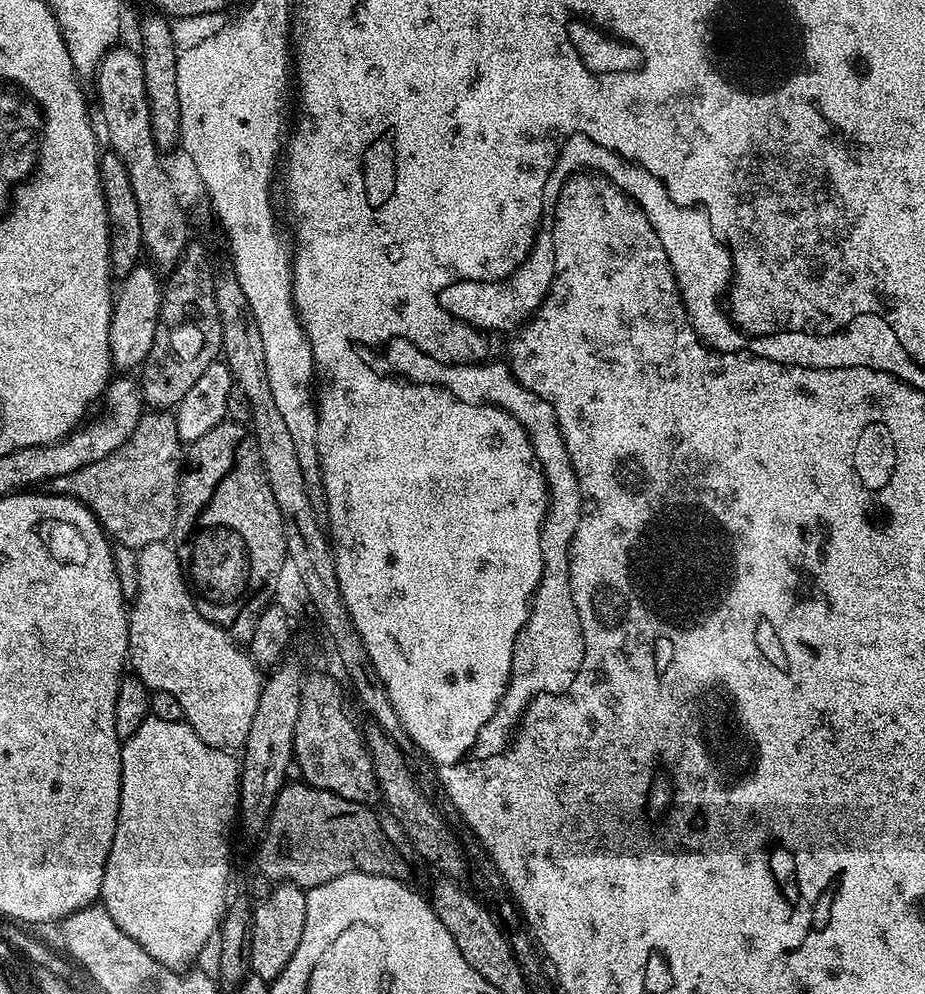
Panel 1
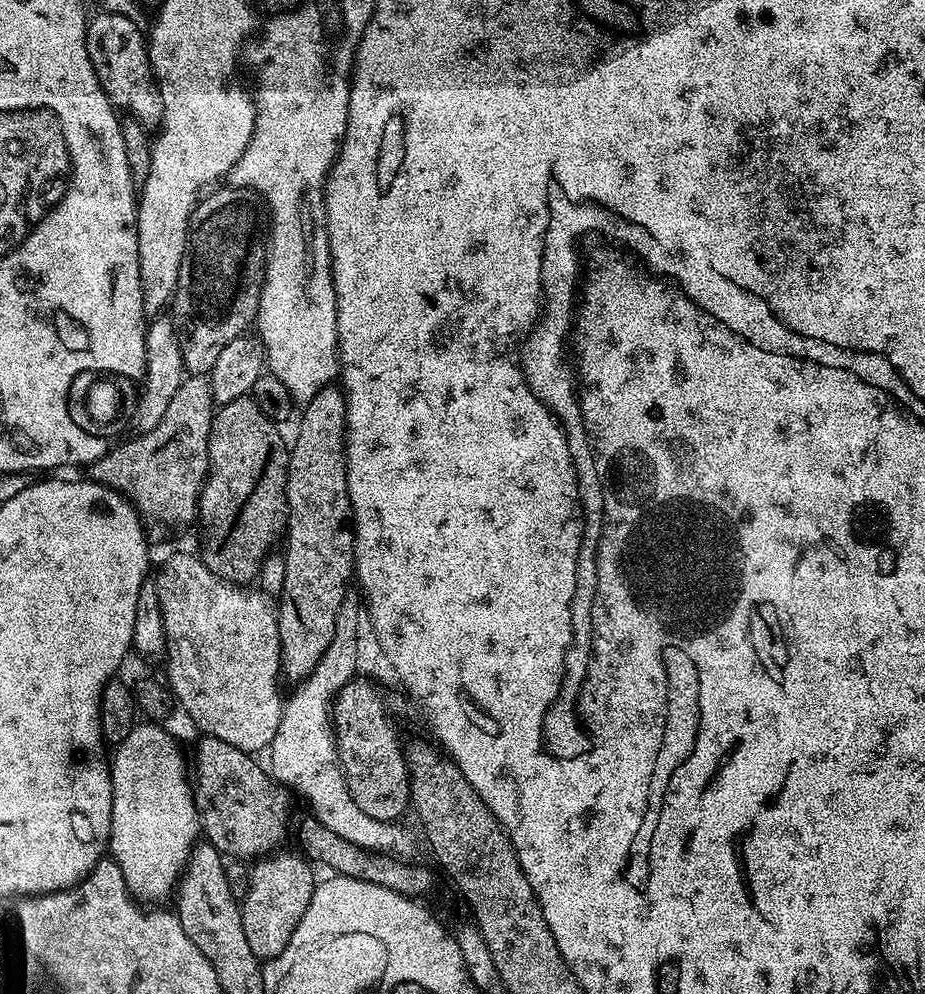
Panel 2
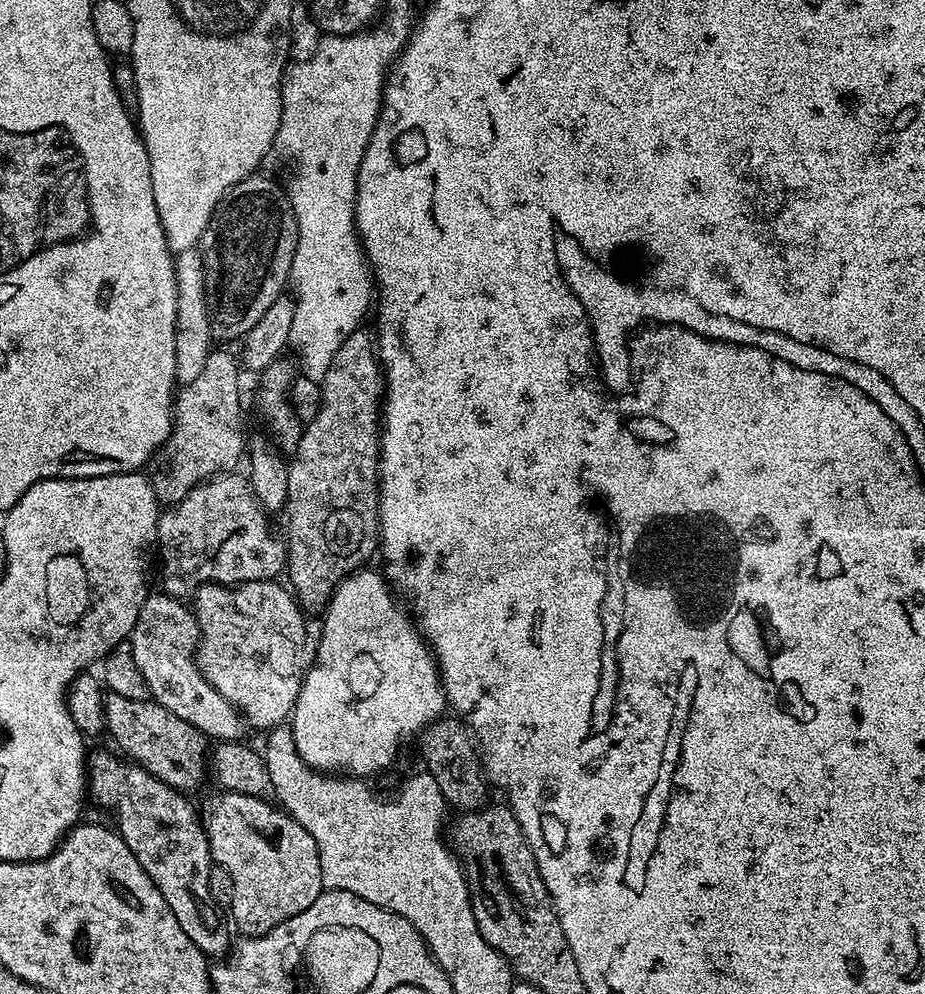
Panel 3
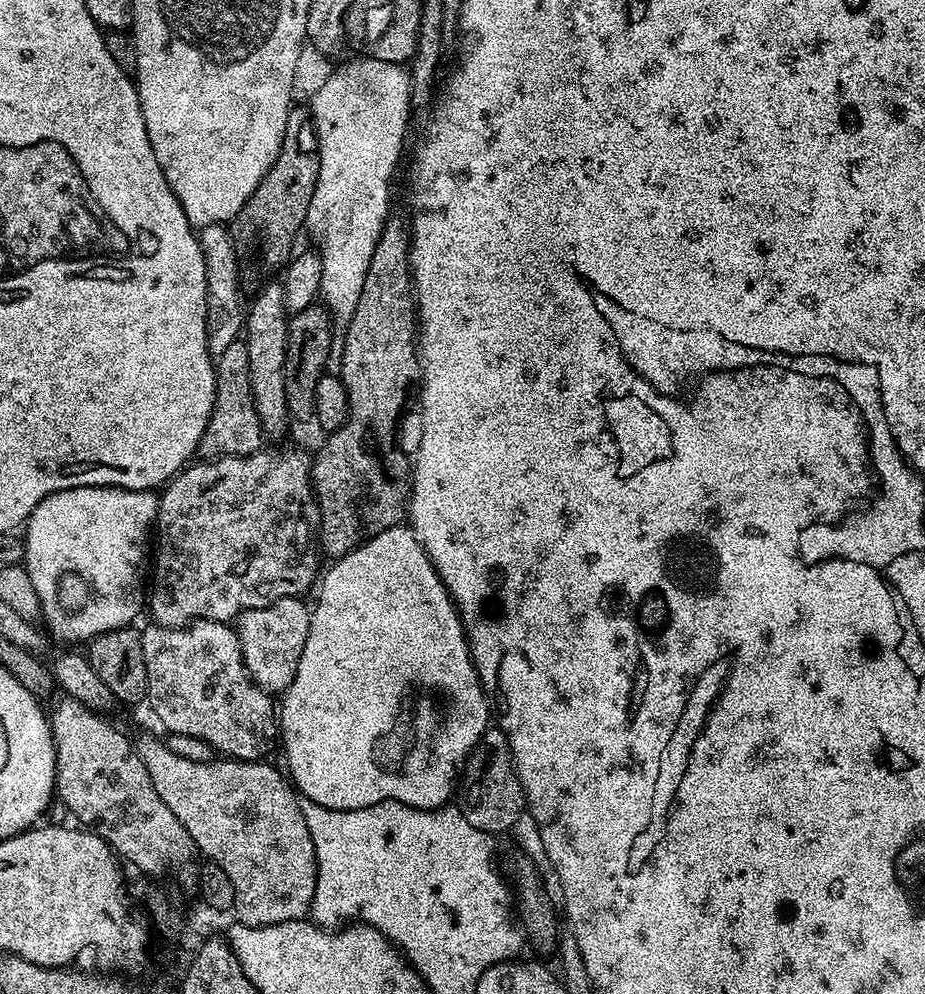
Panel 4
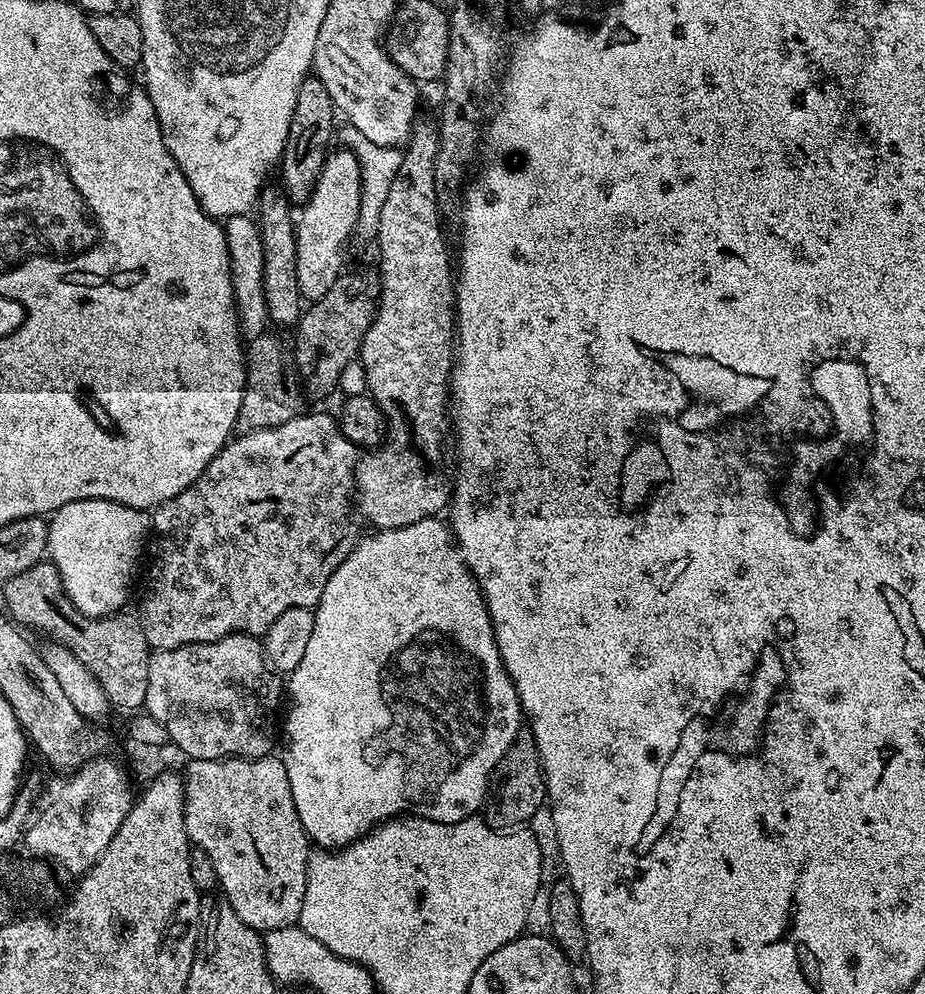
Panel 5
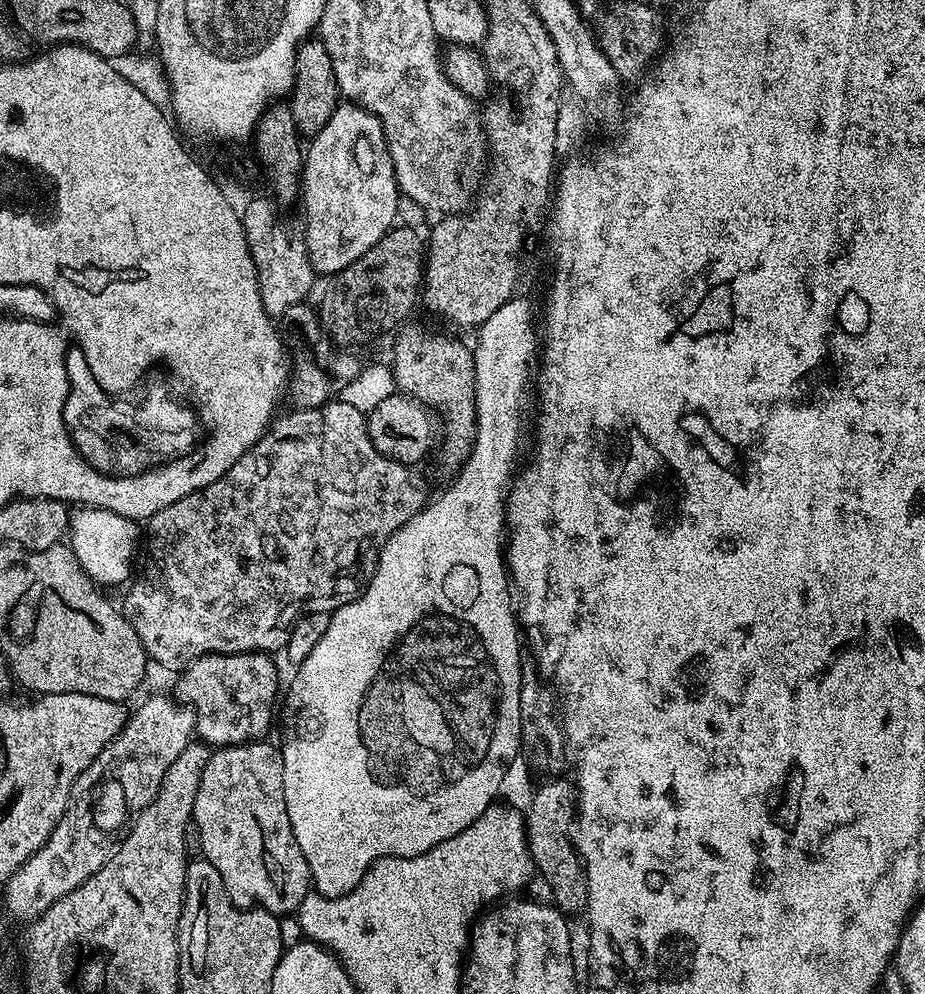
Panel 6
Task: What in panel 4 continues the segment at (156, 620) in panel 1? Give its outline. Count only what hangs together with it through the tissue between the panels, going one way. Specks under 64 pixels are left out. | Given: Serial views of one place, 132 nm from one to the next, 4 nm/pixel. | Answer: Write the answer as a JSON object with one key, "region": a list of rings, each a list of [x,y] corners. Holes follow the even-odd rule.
{"region":[[[284,596],[264,608],[240,613],[235,621],[234,631],[240,638],[240,649],[248,675],[269,694],[287,692],[296,677],[311,622],[309,605],[304,605],[302,601],[294,596]]]}

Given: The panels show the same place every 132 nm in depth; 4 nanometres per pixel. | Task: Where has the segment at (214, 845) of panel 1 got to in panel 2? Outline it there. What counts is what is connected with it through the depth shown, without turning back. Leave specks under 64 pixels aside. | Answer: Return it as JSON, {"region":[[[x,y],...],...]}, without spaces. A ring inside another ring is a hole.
{"region":[[[156,722],[137,723],[130,734],[126,734],[123,742],[115,745],[113,752],[116,753],[110,756],[112,821],[107,851],[118,870],[122,870],[122,878],[126,878],[126,886],[133,896],[144,902],[164,902],[160,900],[167,896],[169,899],[173,895],[188,856],[202,832],[200,816],[196,812],[189,761],[188,764],[184,761],[184,752],[176,745],[175,738]]]}

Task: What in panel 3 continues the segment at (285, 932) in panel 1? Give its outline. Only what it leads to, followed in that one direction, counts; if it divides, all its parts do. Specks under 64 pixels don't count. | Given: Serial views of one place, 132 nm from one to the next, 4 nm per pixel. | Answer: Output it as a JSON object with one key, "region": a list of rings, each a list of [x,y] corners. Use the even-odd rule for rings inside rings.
{"region":[[[225,790],[217,793],[202,808],[202,823],[209,838],[213,861],[230,870],[230,878],[234,878],[234,898],[230,905],[231,923],[234,928],[236,923],[237,930],[244,936],[265,936],[267,932],[274,930],[274,926],[294,918],[294,914],[302,914],[306,906],[314,906],[320,893],[325,891],[318,846],[294,817],[265,797]]]}

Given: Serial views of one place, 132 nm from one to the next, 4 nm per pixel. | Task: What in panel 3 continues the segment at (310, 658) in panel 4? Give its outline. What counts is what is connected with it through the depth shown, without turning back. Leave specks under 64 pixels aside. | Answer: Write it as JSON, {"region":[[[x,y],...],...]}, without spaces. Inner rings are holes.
{"region":[[[357,570],[351,576],[347,576],[337,586],[332,594],[332,599],[328,601],[323,609],[324,625],[320,628],[320,645],[316,648],[316,661],[313,664],[311,661],[310,667],[304,673],[304,684],[300,687],[300,693],[296,699],[296,707],[293,708],[290,717],[294,744],[298,754],[307,764],[325,774],[347,773],[352,778],[369,778],[368,776],[374,775],[375,772],[386,771],[395,762],[396,755],[400,752],[400,747],[412,735],[415,737],[417,734],[423,733],[429,724],[433,724],[435,720],[441,719],[446,712],[444,685],[440,682],[440,669],[436,666],[436,657],[432,649],[428,647],[428,642],[424,639],[419,627],[414,623],[413,617],[406,614],[406,612],[404,616],[399,602],[392,597],[393,589],[390,587],[389,581],[381,573],[380,577],[378,573],[368,571]]]}

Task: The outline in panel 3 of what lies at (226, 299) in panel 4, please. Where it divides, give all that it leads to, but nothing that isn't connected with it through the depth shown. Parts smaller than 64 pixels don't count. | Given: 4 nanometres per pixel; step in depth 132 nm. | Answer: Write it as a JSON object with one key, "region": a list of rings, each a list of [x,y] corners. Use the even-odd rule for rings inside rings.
{"region":[[[199,247],[187,248],[175,253],[176,285],[178,286],[178,310],[176,311],[176,379],[181,385],[194,382],[206,366],[206,358],[214,350],[214,337],[212,334],[212,318],[208,314],[208,287],[204,284],[204,263]]]}

